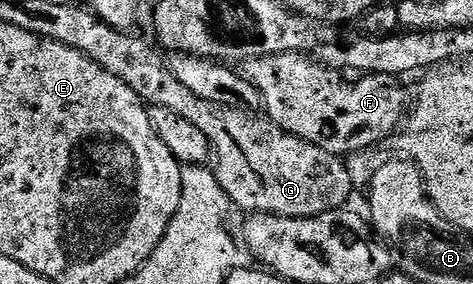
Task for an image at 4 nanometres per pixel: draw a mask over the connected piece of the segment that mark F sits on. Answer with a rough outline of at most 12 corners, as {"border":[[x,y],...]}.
{"border":[[249,59],[266,118],[340,157],[404,122],[394,75]]}

